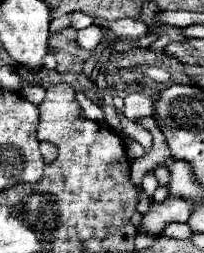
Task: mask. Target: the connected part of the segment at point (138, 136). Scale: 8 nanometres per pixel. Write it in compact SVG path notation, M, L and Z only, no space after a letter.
M119 114L119 120L121 120L121 126L123 126L121 130L123 130L131 140L139 142L139 144L149 152L149 150L151 150L151 134L149 134L141 124L127 120L123 114Z

